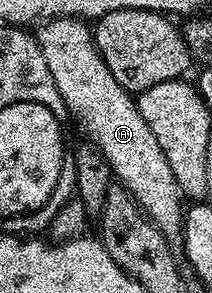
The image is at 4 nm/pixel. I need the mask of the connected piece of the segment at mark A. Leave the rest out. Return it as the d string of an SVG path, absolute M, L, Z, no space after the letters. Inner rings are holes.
M58 16L41 23L34 35L42 50L44 66L50 70L52 84L58 86L63 107L68 107L88 127L95 148L112 167L113 177L140 203L155 228L169 244L179 245L186 210L180 206L182 193L174 178L174 170L170 170L170 162L166 162L158 138L154 138L154 130L150 130L142 114L138 114L133 93L118 86L114 74L110 74L102 54L96 49L93 29L79 18Z

